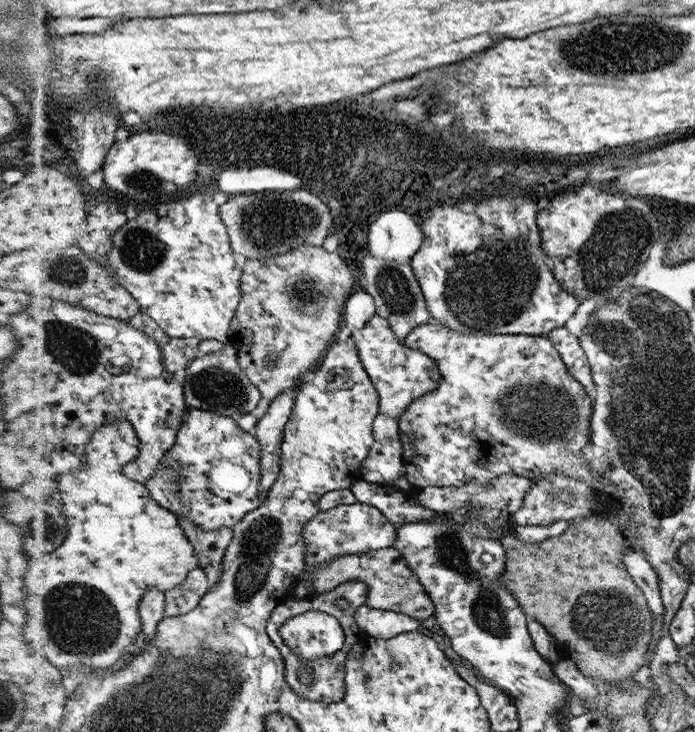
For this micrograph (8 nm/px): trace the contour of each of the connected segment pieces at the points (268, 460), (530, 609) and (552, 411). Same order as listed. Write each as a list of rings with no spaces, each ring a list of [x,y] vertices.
[[[282,394],[270,403],[258,424],[258,441],[263,448],[261,497],[270,496],[272,487],[282,478],[282,443],[285,441],[286,425],[294,410],[294,400],[290,394]]]
[[[593,515],[585,519],[577,519],[569,526],[564,534],[556,538],[550,538],[540,543],[524,543],[518,541],[512,531],[506,533],[500,539],[502,547],[505,548],[505,569],[501,576],[501,582],[505,584],[505,588],[511,592],[517,598],[518,604],[521,609],[524,610],[525,617],[529,620],[537,620],[544,628],[555,638],[558,642],[562,642],[568,650],[568,658],[577,663],[579,670],[586,675],[586,678],[596,678],[596,682],[600,684],[610,684],[610,682],[618,682],[624,680],[636,680],[638,677],[644,676],[644,661],[648,659],[646,656],[646,650],[648,650],[648,644],[652,640],[652,620],[654,619],[651,610],[649,609],[648,599],[642,594],[640,587],[631,574],[628,574],[628,567],[625,565],[624,559],[624,538],[622,534],[618,532],[615,524],[610,524],[608,518],[602,518],[600,516]]]
[[[428,322],[412,329],[403,339],[406,346],[412,350],[419,350],[422,354],[433,358],[437,371],[441,374],[441,383],[434,391],[424,394],[422,398],[416,398],[406,408],[406,414],[398,419],[398,433],[400,433],[400,443],[402,443],[403,470],[406,473],[406,479],[419,490],[426,487],[459,487],[467,483],[470,479],[480,484],[489,483],[492,479],[502,476],[502,474],[516,474],[528,479],[540,478],[547,474],[564,473],[566,476],[576,478],[580,481],[586,481],[588,484],[595,484],[596,487],[611,487],[609,481],[602,481],[600,475],[590,471],[590,463],[584,461],[580,454],[580,449],[590,443],[590,433],[593,432],[592,415],[594,414],[594,402],[592,398],[586,395],[581,382],[578,382],[572,374],[569,373],[561,353],[557,350],[556,344],[552,343],[548,336],[534,336],[527,334],[464,334],[450,330],[444,322]]]

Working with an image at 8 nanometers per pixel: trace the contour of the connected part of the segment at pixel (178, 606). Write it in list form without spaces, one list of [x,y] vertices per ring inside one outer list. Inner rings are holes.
[[[202,567],[195,568],[183,585],[167,590],[165,613],[168,617],[175,617],[196,610],[212,585],[208,573]]]

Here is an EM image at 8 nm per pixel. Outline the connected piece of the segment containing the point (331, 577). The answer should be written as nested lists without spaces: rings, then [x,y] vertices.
[[[393,547],[374,550],[360,554],[345,554],[320,564],[313,573],[306,571],[307,580],[311,580],[317,594],[324,594],[344,585],[345,582],[357,580],[367,586],[367,595],[362,604],[378,610],[391,610],[400,614],[407,614],[421,622],[432,614],[436,614],[429,591],[421,585],[418,577],[410,570],[409,563],[405,561],[402,552]]]

